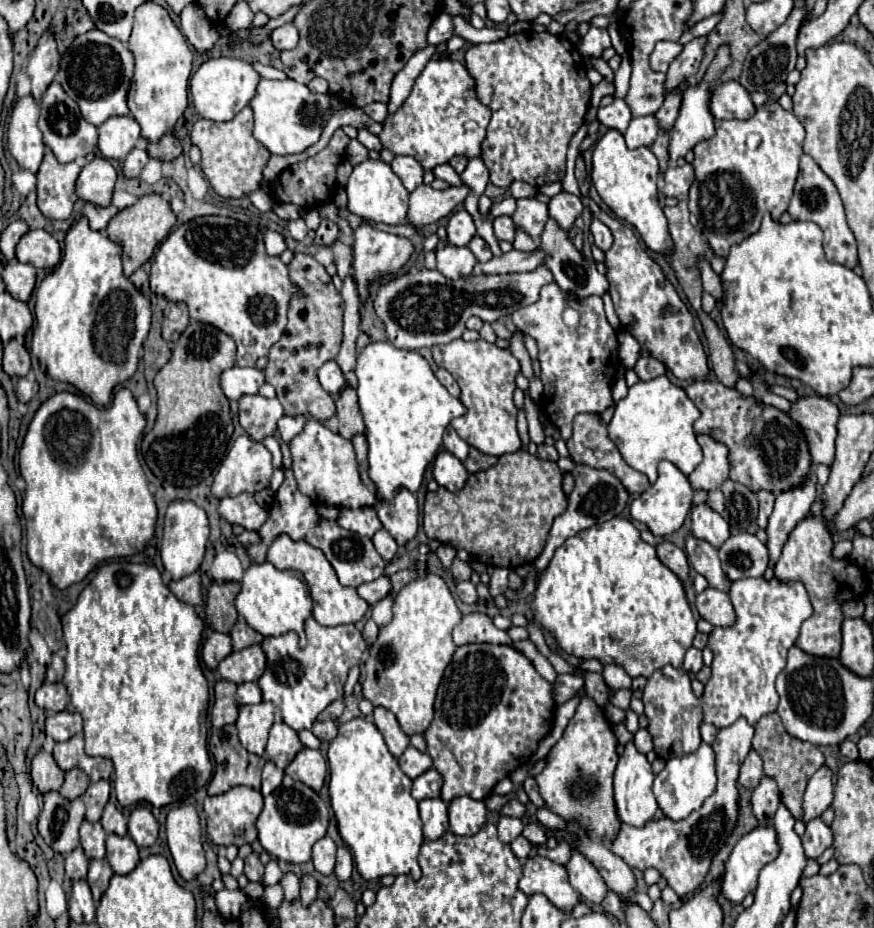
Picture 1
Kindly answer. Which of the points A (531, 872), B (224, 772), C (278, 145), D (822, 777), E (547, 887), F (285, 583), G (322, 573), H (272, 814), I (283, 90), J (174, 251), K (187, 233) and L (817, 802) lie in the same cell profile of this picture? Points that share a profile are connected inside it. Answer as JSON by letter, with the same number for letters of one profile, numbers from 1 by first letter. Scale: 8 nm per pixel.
{"A":1,"B":2,"C":3,"D":4,"E":1,"F":5,"G":6,"H":7,"I":3,"J":8,"K":8,"L":4}

